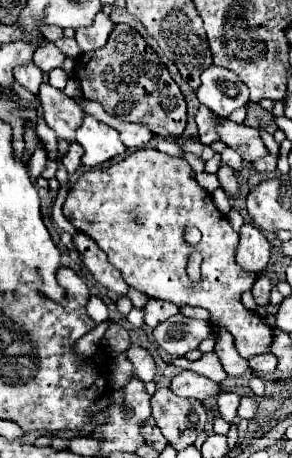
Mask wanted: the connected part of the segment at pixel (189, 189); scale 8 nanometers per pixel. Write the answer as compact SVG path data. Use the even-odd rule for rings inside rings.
M148 148L148 150L136 150L130 156L126 156L122 162L116 162L112 166L88 170L68 190L64 202L64 216L78 232L88 234L98 244L98 248L108 254L108 262L122 274L122 278L130 288L136 288L150 298L174 302L176 306L192 304L206 308L210 312L210 324L224 328L232 334L234 346L244 360L270 352L270 346L274 342L274 328L268 326L262 316L248 310L240 300L240 296L246 290L252 290L256 282L256 274L246 272L242 266L236 264L234 256L236 256L238 232L232 230L226 216L216 210L210 192L206 192L194 180L192 168L186 160L172 158L154 148ZM190 224L200 228L202 232L202 240L196 246L190 246L184 240L184 228ZM194 250L198 250L204 256L202 278L196 284L186 274L188 256Z

